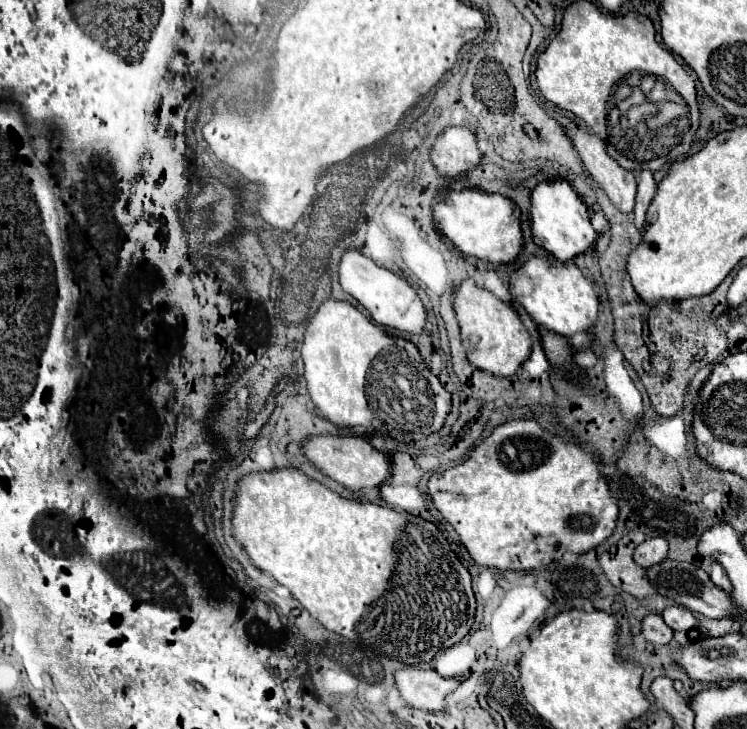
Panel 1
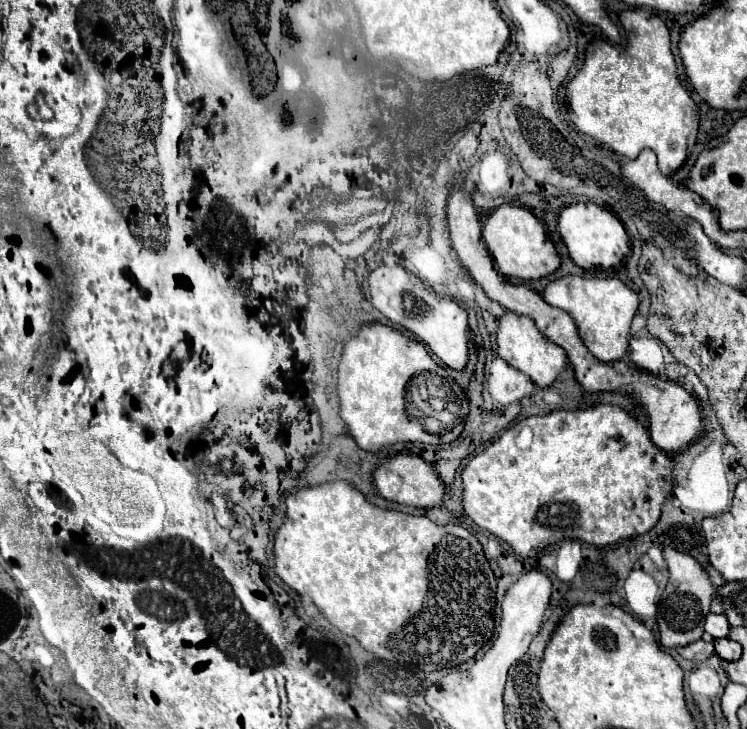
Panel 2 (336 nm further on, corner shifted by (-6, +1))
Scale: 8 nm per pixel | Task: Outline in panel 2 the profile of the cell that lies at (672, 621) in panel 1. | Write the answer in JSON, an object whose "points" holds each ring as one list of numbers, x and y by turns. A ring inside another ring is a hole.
{"points":[[708,614,706,626,704,626,706,634,710,634,712,638,726,638,728,628,730,628,730,624,728,624,724,614]]}

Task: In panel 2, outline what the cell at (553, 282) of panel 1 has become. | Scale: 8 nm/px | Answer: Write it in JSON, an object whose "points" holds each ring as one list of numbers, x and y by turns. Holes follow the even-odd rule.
{"points":[[562,276,550,282,544,288,544,302,568,312,580,334,582,342,588,350,602,362,620,360,628,348,628,334,632,318,638,310,638,296,636,292,628,290,624,282,618,278,598,278,598,276]]}

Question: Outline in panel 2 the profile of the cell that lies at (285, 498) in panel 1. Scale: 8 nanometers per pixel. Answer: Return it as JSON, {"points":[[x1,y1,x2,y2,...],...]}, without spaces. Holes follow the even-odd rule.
{"points":[[342,480,308,486,286,498,286,522,274,534,274,572,300,596,308,596,318,606,318,610,328,618,328,622,336,626,342,634,356,638,368,652,374,652,376,656,388,662,404,662,404,650,406,652,410,650,410,662,418,664,420,660,420,666,426,664,426,672,456,668,462,662,470,660,492,638,492,632,494,632,496,578,490,570,490,564,484,558,482,546,476,540,476,536,458,524,438,526,426,516,414,516,414,514,378,508,372,502,368,502,352,484,342,482]]}

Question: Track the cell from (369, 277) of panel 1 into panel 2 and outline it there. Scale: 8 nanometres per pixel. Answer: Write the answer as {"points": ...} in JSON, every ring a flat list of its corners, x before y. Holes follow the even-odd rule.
{"points":[[378,266,368,274,372,304,394,324,412,332,418,342,424,342,442,364,462,370,468,360,468,314,454,300,448,300,428,288,420,278,406,272,402,266]]}

